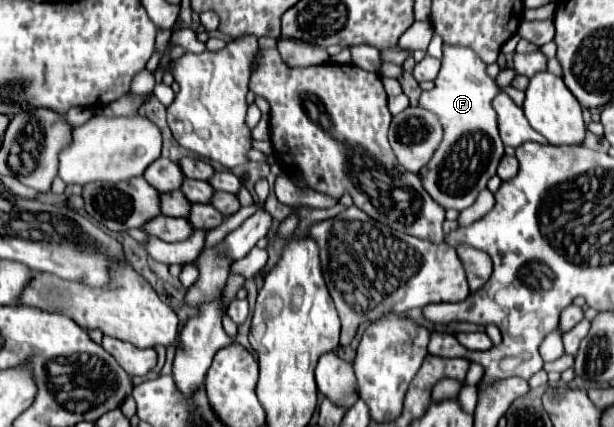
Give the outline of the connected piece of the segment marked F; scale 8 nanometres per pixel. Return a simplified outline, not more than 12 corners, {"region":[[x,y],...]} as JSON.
{"region":[[443,46],[419,106],[445,134],[419,170],[445,210],[469,208],[503,158],[501,88],[463,46]]}

